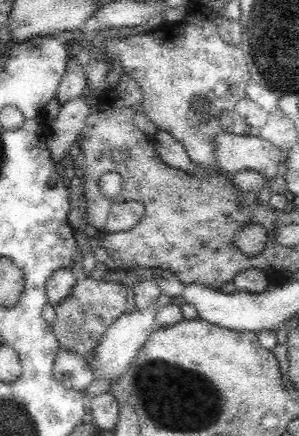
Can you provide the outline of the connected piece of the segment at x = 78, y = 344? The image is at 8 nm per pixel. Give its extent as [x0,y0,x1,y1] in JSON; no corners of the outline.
[49,275,127,353]

